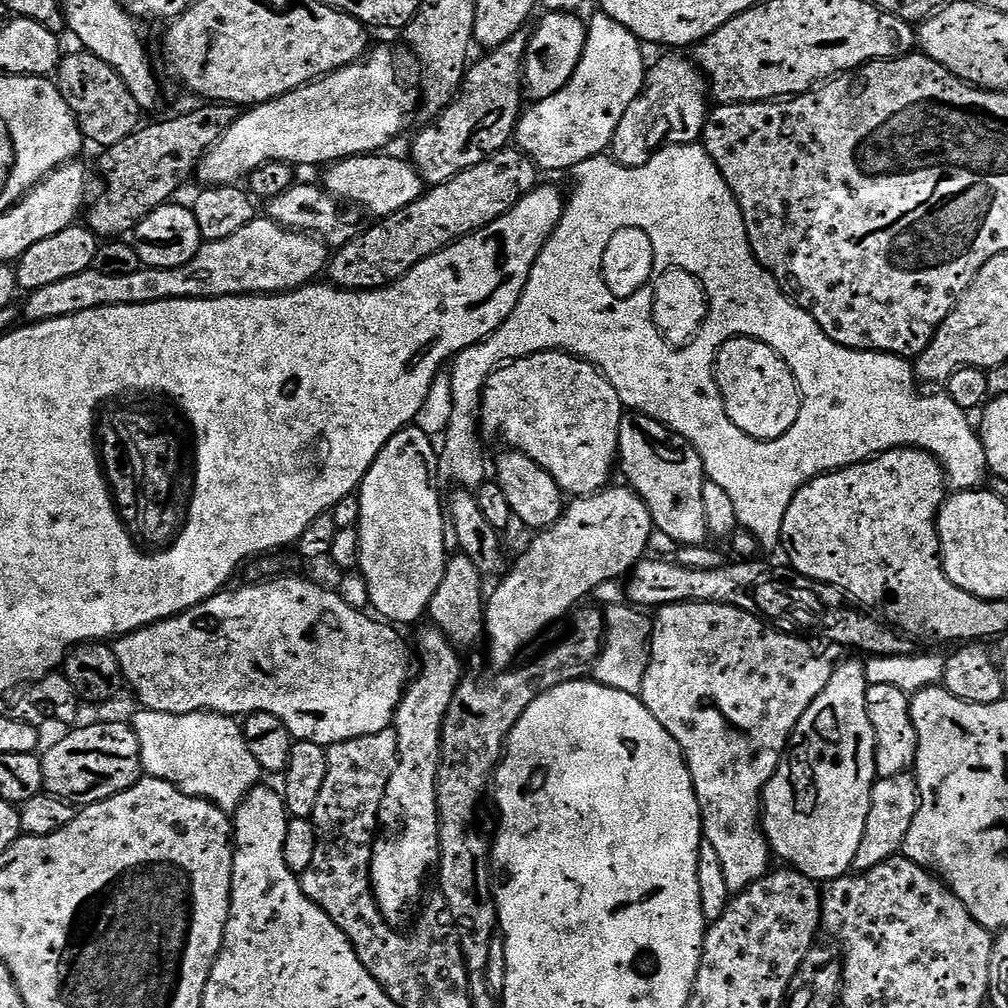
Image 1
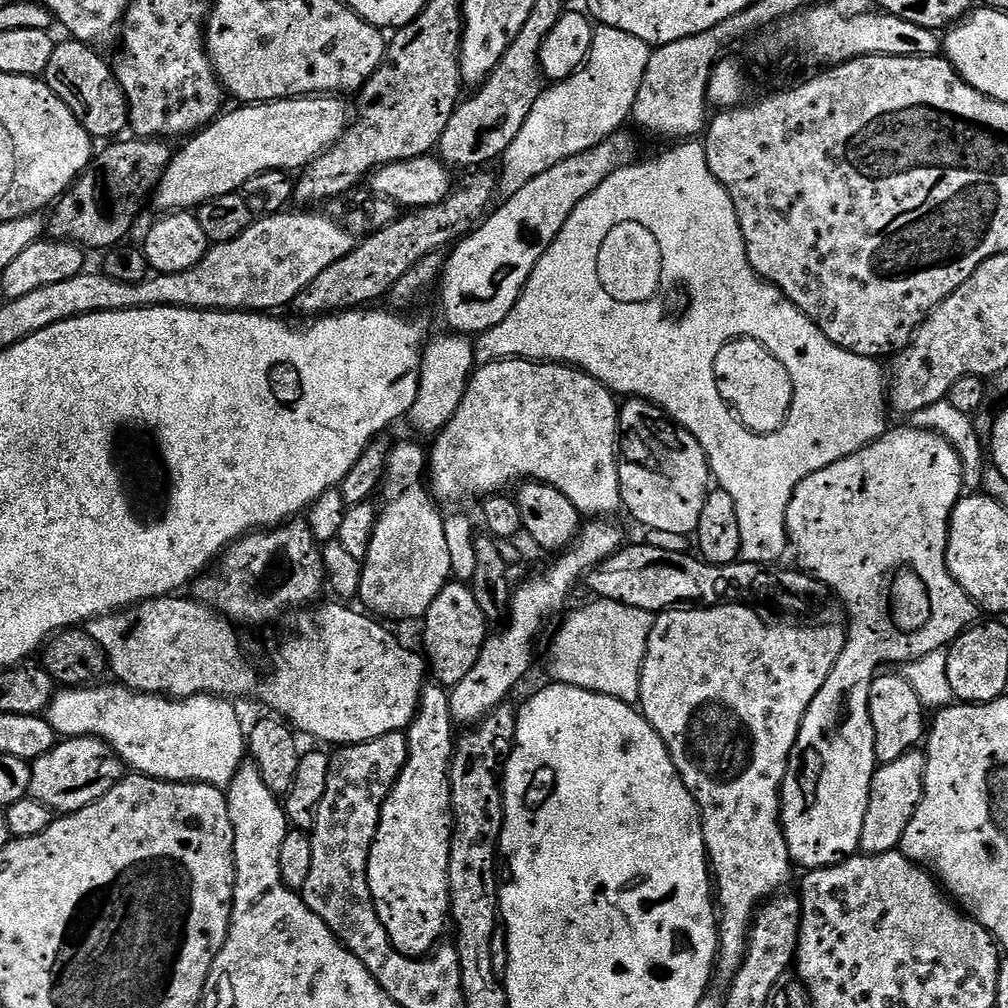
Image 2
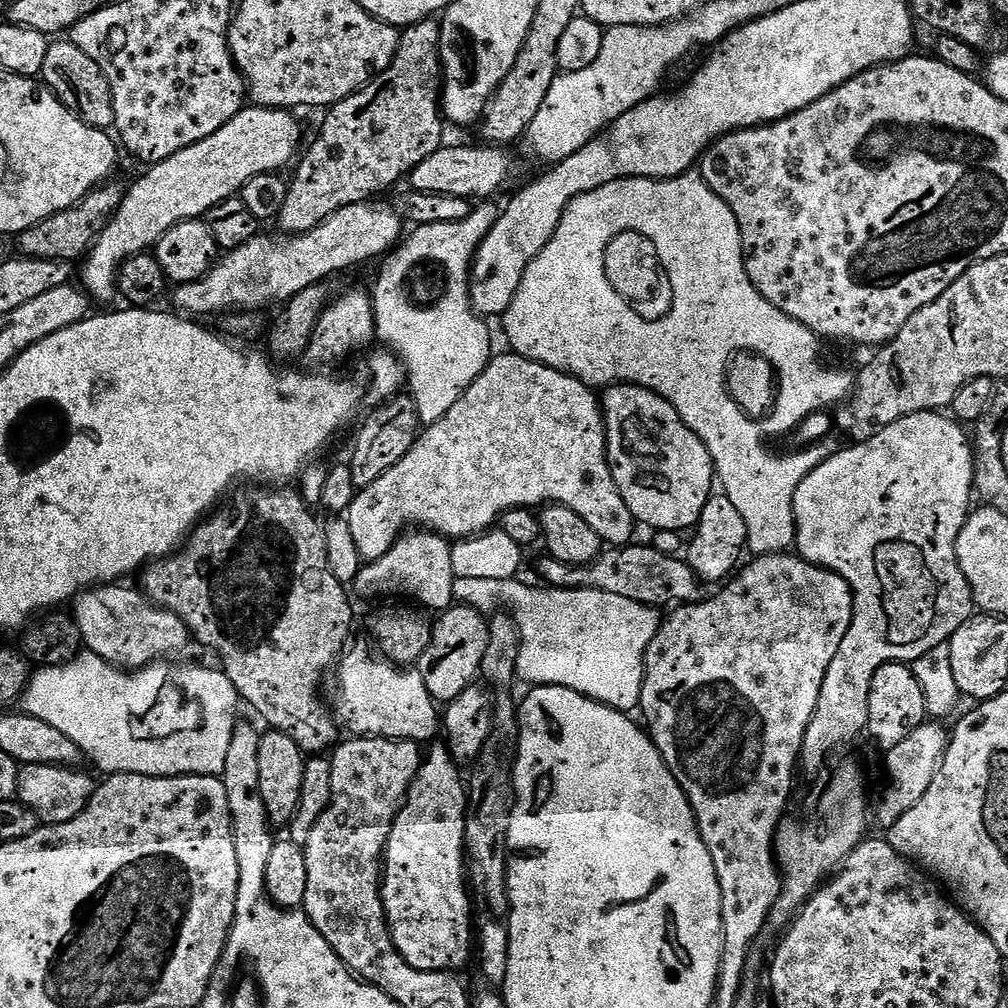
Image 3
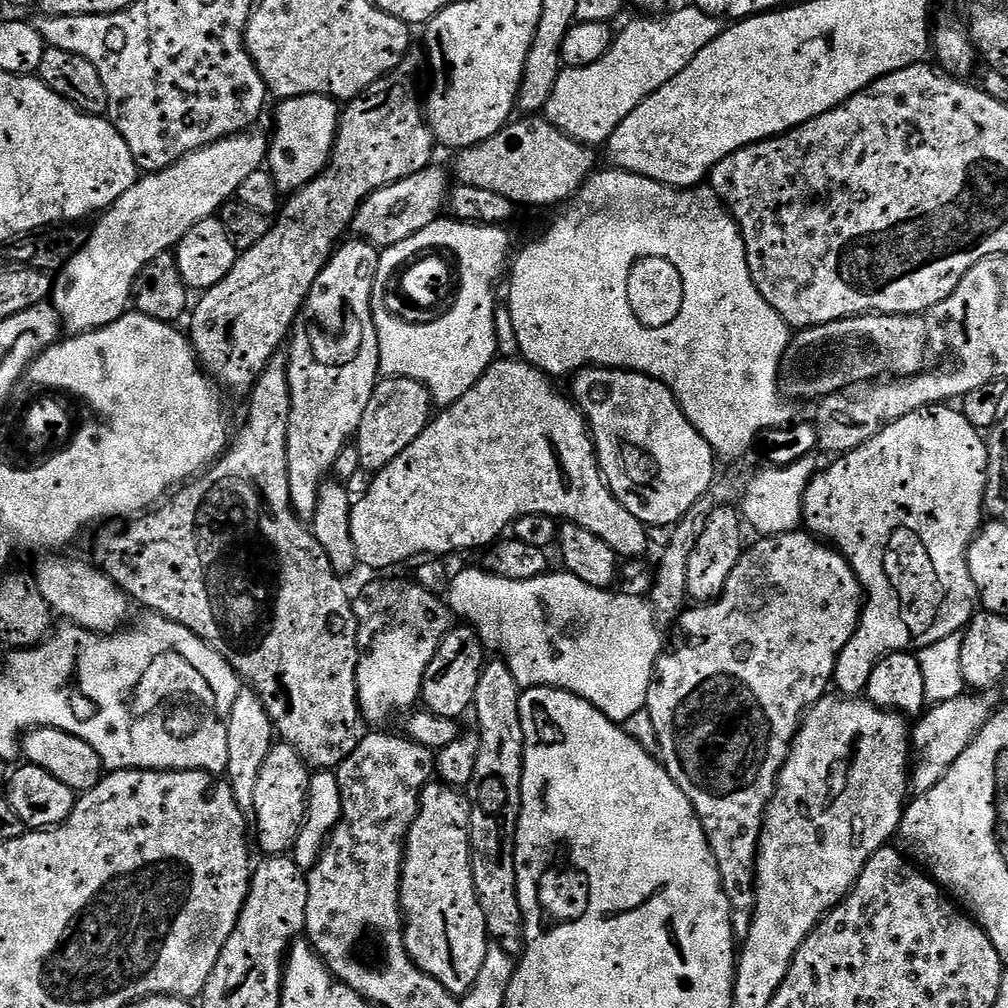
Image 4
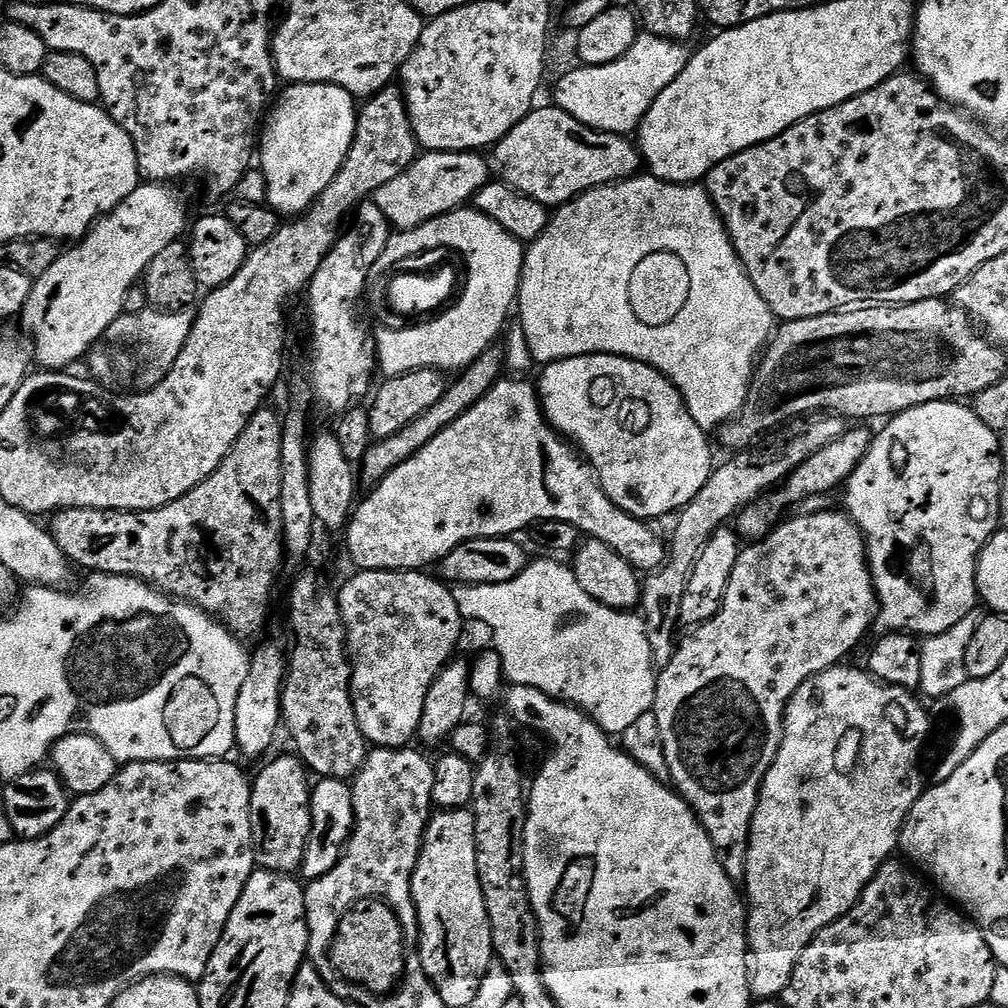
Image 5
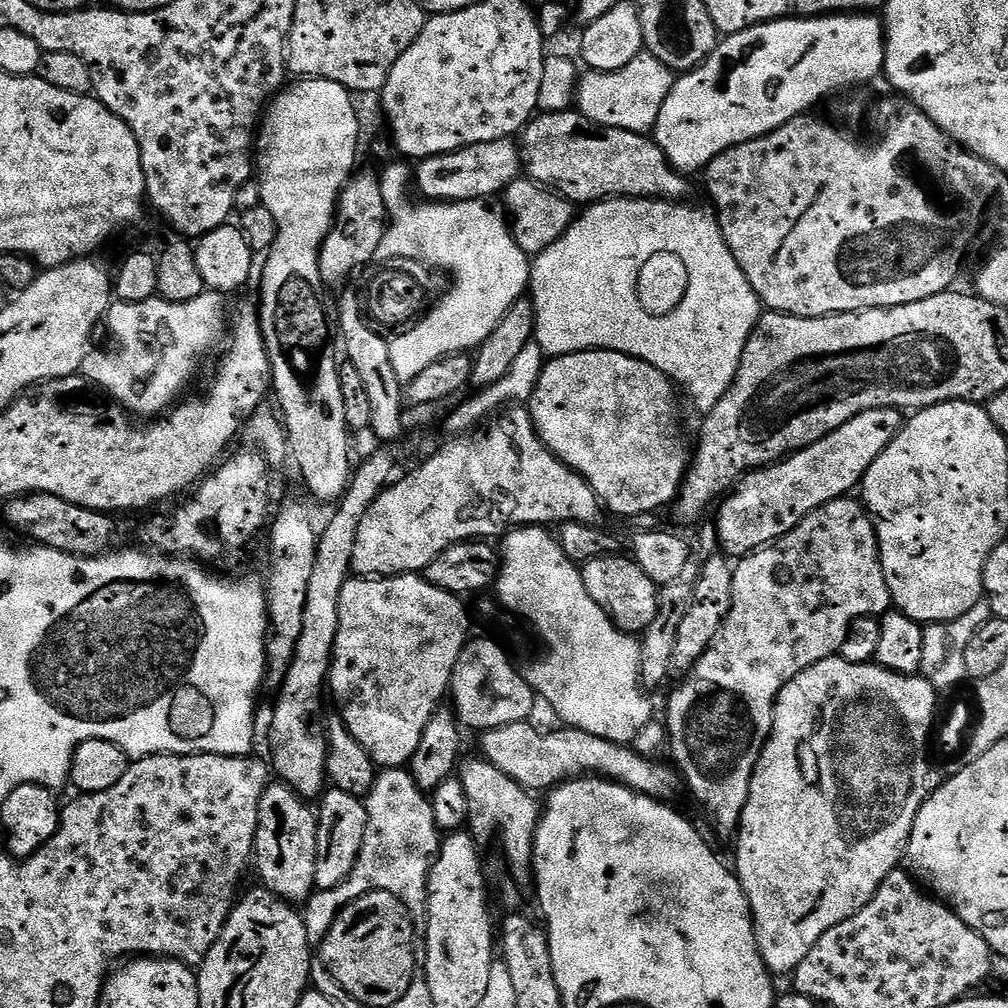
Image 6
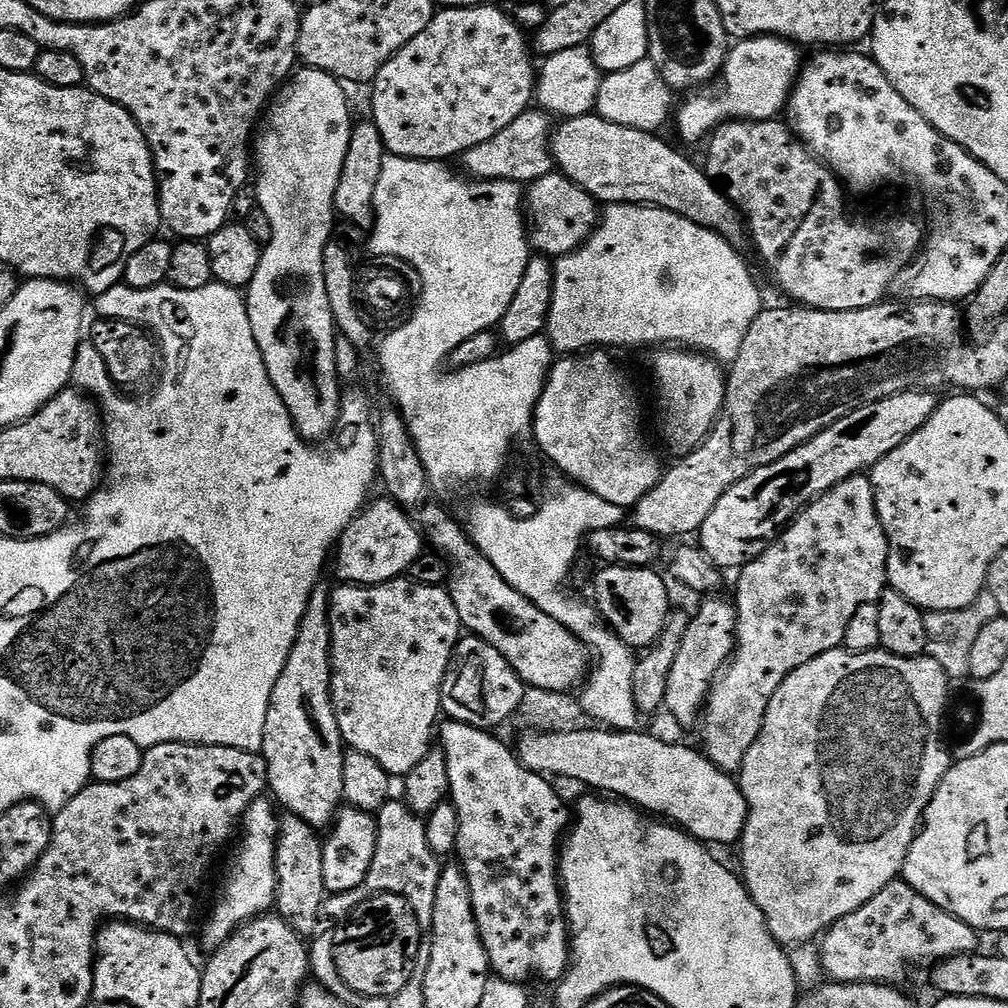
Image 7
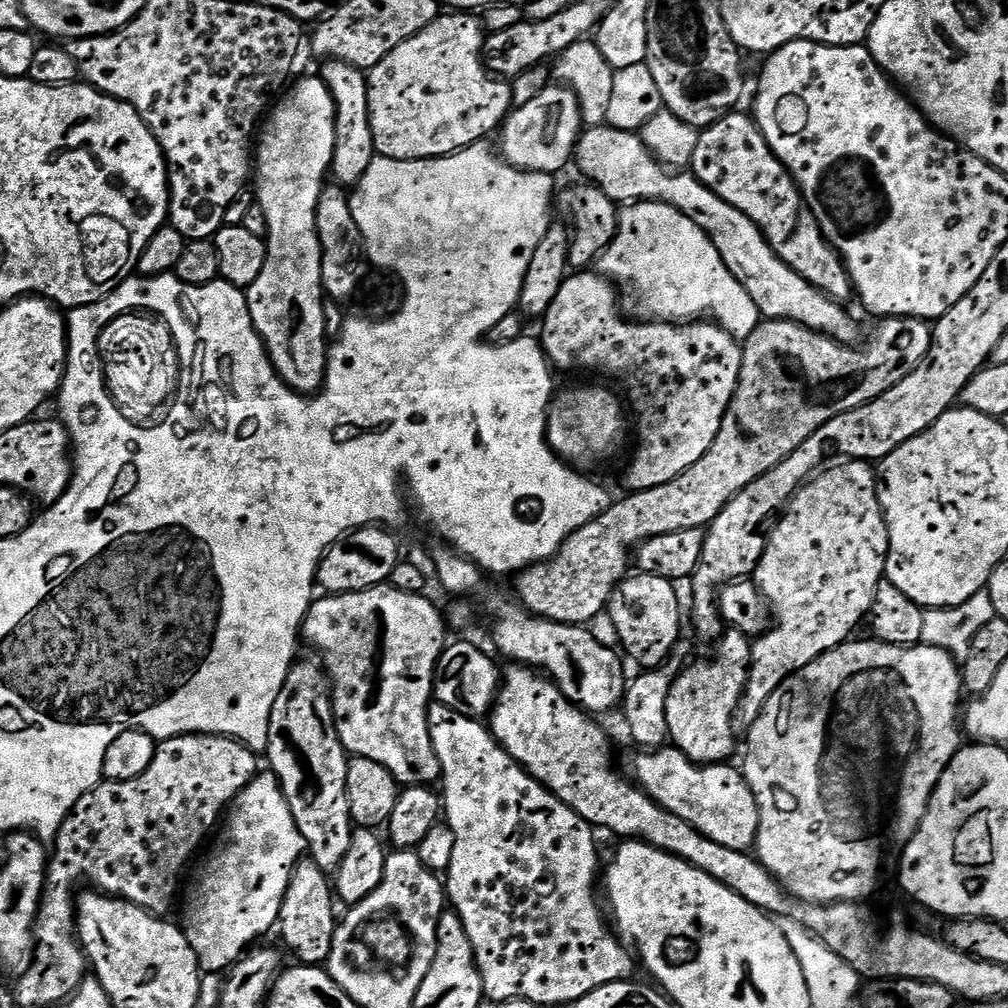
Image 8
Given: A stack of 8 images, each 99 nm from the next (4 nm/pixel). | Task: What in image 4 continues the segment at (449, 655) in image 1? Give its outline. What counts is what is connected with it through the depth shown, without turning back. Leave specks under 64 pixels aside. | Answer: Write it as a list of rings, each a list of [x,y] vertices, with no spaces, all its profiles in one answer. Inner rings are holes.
[[[429,782],[422,790],[420,795],[420,809],[414,818],[414,826],[410,826],[410,834],[408,835],[408,843],[404,846],[404,869],[400,875],[400,906],[404,918],[404,941],[406,942],[406,950],[410,954],[410,958],[415,962],[422,971],[430,974],[430,978],[434,978],[438,982],[442,982],[442,986],[446,986],[446,990],[454,997],[465,996],[470,990],[470,986],[474,986],[474,982],[478,979],[478,974],[482,970],[482,962],[486,959],[486,950],[490,947],[490,937],[486,930],[486,918],[482,914],[482,906],[478,902],[478,894],[474,890],[474,874],[472,873],[472,843],[470,842],[470,802],[467,795],[461,789],[452,788],[448,784],[439,782]]]

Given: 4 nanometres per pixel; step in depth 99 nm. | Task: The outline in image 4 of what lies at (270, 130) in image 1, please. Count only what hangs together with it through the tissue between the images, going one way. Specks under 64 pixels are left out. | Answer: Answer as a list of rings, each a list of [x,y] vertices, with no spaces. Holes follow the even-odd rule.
[[[252,135],[226,136],[161,172],[141,175],[118,202],[104,209],[88,240],[86,236],[52,285],[50,303],[69,333],[105,328],[129,311],[136,279],[145,266],[154,262],[158,254],[172,252],[190,226],[213,219],[222,205],[235,197],[242,181],[254,170],[265,167],[269,137]]]

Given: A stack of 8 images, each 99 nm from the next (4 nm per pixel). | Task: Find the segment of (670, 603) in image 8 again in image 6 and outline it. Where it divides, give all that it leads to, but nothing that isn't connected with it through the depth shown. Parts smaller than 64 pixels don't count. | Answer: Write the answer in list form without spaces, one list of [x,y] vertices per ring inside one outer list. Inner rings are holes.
[[[624,554],[599,556],[583,565],[582,571],[586,594],[590,594],[590,598],[594,598],[598,606],[602,606],[602,610],[615,622],[617,628],[629,634],[643,634],[650,622],[654,622],[654,614],[658,612],[660,588],[635,560]]]

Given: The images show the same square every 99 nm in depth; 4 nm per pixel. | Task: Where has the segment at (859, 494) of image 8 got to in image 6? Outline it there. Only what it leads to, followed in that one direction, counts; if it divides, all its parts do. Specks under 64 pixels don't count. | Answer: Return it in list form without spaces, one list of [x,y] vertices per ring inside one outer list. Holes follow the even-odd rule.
[[[847,495],[840,500],[826,502],[821,508],[814,510],[806,518],[802,518],[802,522],[798,522],[798,526],[794,526],[794,530],[790,530],[790,534],[786,534],[781,540],[773,540],[767,548],[759,548],[758,551],[751,552],[735,565],[732,605],[726,622],[720,627],[720,635],[714,638],[714,642],[708,647],[706,654],[702,654],[702,658],[698,658],[696,665],[681,679],[684,681],[668,696],[668,744],[672,747],[673,758],[676,759],[674,761],[675,767],[678,769],[686,788],[689,788],[700,799],[700,804],[708,811],[713,826],[724,836],[731,837],[739,829],[742,810],[746,806],[746,798],[750,794],[750,778],[754,774],[754,766],[758,766],[758,758],[772,733],[776,699],[782,686],[786,686],[786,682],[790,682],[790,678],[802,674],[810,666],[837,655],[841,651],[839,648],[847,642],[848,631],[851,630],[855,620],[860,620],[863,616],[879,618],[893,607],[892,595],[886,586],[886,574],[882,570],[882,562],[880,561],[876,527],[872,525],[872,518],[863,503],[859,499],[852,499],[856,498]]]

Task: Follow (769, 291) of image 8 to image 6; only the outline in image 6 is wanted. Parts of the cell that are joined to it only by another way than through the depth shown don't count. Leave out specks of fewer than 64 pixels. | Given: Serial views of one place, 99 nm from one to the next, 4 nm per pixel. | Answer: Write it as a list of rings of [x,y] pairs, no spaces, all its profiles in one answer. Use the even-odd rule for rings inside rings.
[[[576,110],[540,112],[529,120],[522,133],[522,164],[526,169],[527,179],[535,180],[543,188],[559,192],[577,206],[587,206],[609,198],[647,198],[673,202],[685,199],[689,177],[673,168],[651,135],[605,126],[592,120],[579,116]]]

